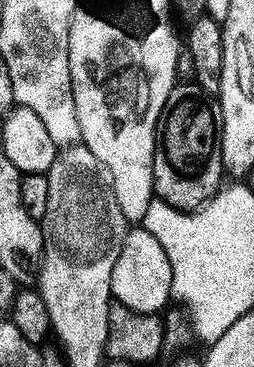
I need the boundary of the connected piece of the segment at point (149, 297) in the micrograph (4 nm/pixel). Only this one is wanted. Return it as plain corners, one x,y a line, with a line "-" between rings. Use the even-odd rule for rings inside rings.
143,228
129,229
122,256
115,265
111,280
113,299
128,310
139,314
163,313
173,299
173,269
170,268
170,256
166,256
166,248
150,236
150,232

